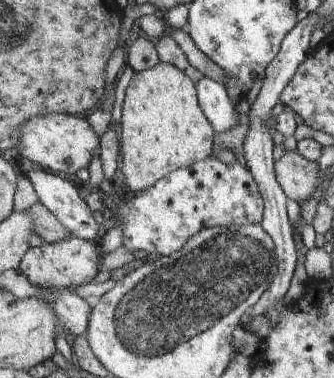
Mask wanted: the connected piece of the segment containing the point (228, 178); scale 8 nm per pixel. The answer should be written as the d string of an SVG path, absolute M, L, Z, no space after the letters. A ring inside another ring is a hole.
M213 156L195 162L188 168L178 169L170 176L159 180L143 193L128 195L118 204L117 218L124 228L124 246L128 252L144 252L172 256L180 252L187 242L206 228L241 227L261 225L264 220L265 202L252 171L240 162L224 164Z

